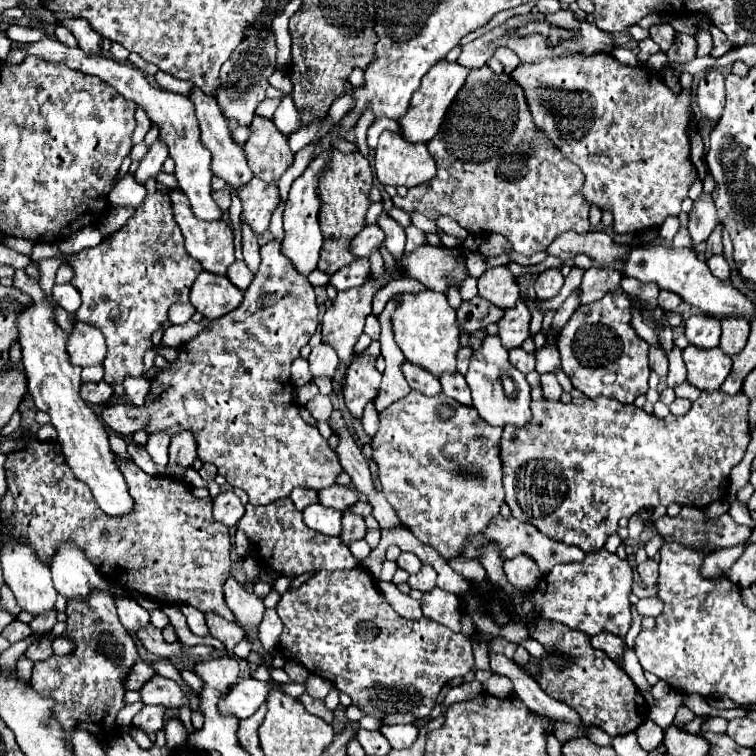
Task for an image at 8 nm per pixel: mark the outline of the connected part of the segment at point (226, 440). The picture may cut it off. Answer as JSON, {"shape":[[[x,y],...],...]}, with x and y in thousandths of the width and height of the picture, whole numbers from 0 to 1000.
{"shape":[[[358,317],[356,323],[345,325],[345,352],[343,352],[343,360],[337,362],[335,373],[329,376],[329,381],[324,384],[324,397],[319,399],[319,405],[313,405],[311,410],[306,410],[300,418],[295,421],[287,421],[279,426],[279,434],[266,439],[263,444],[258,444],[255,450],[250,450],[242,460],[237,460],[237,474],[226,481],[224,489],[213,489],[208,495],[205,503],[200,503],[200,519],[194,524],[194,532],[192,537],[176,537],[176,534],[147,534],[136,542],[134,553],[136,558],[152,569],[155,574],[160,577],[173,577],[176,571],[187,569],[194,563],[197,574],[208,571],[208,569],[218,569],[224,574],[231,574],[237,569],[253,569],[258,574],[258,582],[261,582],[261,603],[269,608],[269,611],[279,611],[287,616],[290,627],[298,630],[298,635],[311,643],[311,646],[319,646],[329,653],[329,664],[332,667],[356,667],[361,661],[369,661],[369,659],[380,659],[385,653],[388,646],[411,646],[411,648],[425,648],[425,646],[433,646],[433,643],[440,643],[446,630],[454,624],[454,616],[448,611],[448,603],[446,598],[435,590],[435,585],[422,574],[422,569],[411,561],[406,561],[398,550],[396,550],[396,542],[390,537],[390,524],[388,524],[388,508],[385,508],[385,481],[390,474],[396,474],[396,463],[409,452],[409,447],[414,444],[414,439],[419,437],[419,399],[417,399],[417,384],[414,378],[409,376],[406,365],[401,365],[398,360],[393,360],[393,354],[388,352],[388,347],[382,347],[377,341],[377,336],[372,333],[372,323]]]}

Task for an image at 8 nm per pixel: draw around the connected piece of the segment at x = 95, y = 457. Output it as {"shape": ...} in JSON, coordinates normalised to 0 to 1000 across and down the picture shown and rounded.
{"shape":[[[33,357],[20,360],[20,378],[38,389],[41,397],[46,397],[46,402],[41,402],[22,426],[38,521],[44,524],[46,537],[67,550],[67,561],[75,566],[75,583],[81,587],[91,619],[107,638],[112,638],[120,646],[131,672],[144,683],[171,680],[176,672],[176,659],[171,656],[168,640],[152,614],[136,558],[104,521],[107,489],[91,481],[89,444],[73,426],[73,405],[60,394],[57,384],[52,381],[52,373],[38,368]]]}

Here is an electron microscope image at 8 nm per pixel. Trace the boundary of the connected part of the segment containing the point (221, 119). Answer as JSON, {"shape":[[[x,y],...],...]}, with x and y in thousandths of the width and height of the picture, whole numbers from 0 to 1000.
{"shape":[[[258,114],[253,116],[250,122],[250,130],[255,132],[258,138],[258,153],[263,159],[263,169],[266,169],[266,188],[271,190],[271,196],[282,204],[282,214],[279,214],[279,225],[284,233],[295,235],[303,246],[316,246],[316,243],[324,243],[332,238],[332,228],[329,228],[329,220],[327,220],[327,212],[324,212],[324,204],[321,204],[321,196],[316,190],[308,188],[306,177],[303,177],[303,167],[300,167],[300,159],[298,153],[292,151],[292,143],[287,138],[287,132],[266,119],[261,119]]]}

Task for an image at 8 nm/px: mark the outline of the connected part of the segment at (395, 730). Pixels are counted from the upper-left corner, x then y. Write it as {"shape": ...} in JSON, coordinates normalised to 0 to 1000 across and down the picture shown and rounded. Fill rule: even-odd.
{"shape":[[[528,958],[525,960],[515,960],[515,963],[504,960],[501,966],[515,979],[517,989],[522,989],[522,992],[541,989],[552,979],[552,974],[554,974],[554,966],[549,960],[536,960],[536,958],[530,958],[530,960]]]}

